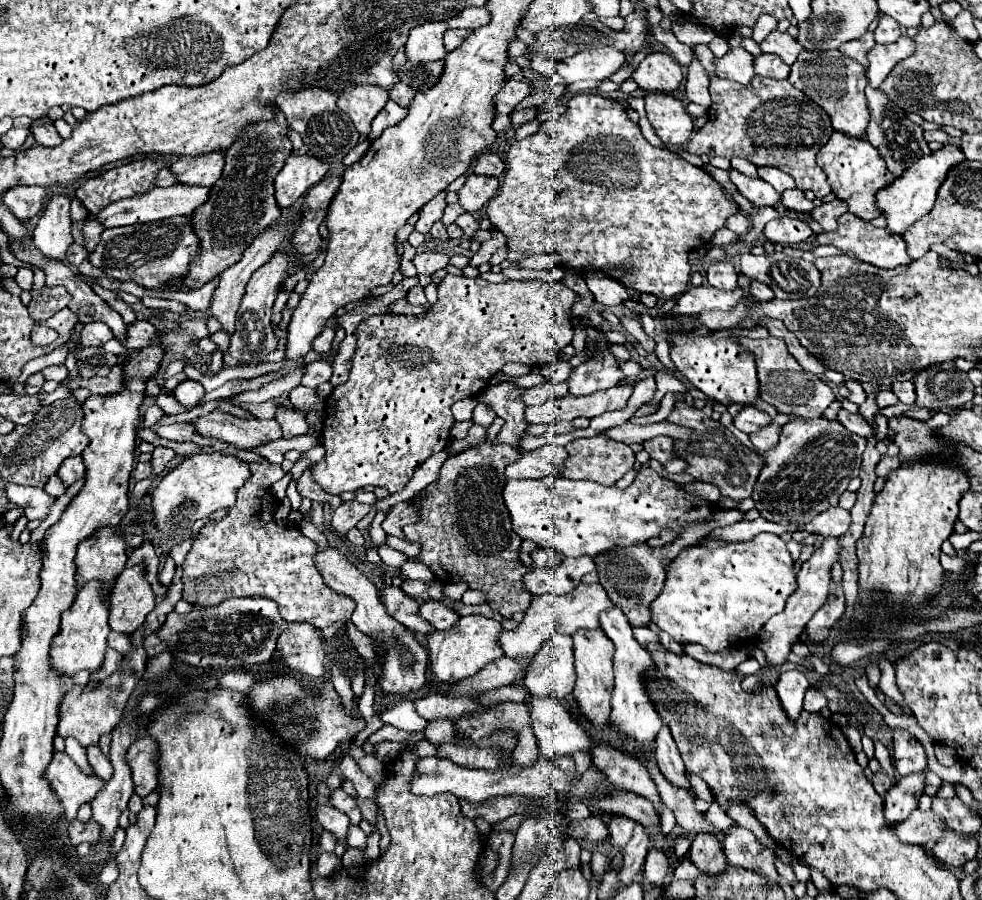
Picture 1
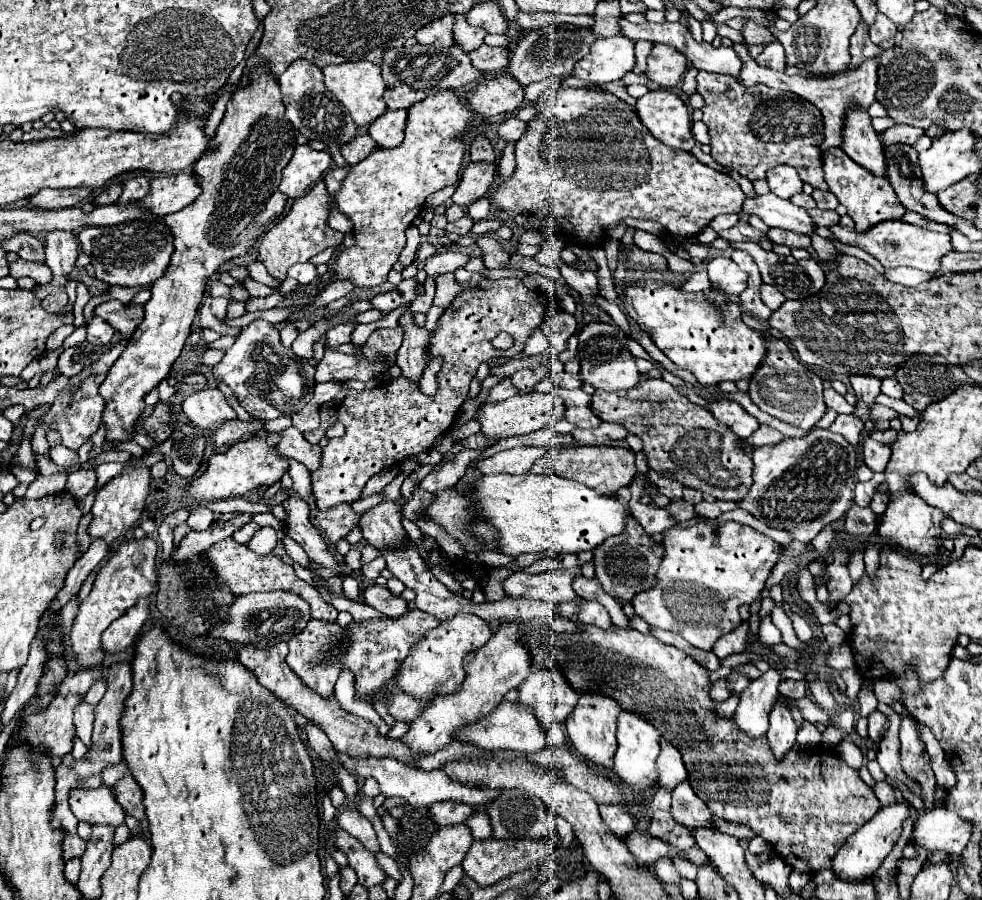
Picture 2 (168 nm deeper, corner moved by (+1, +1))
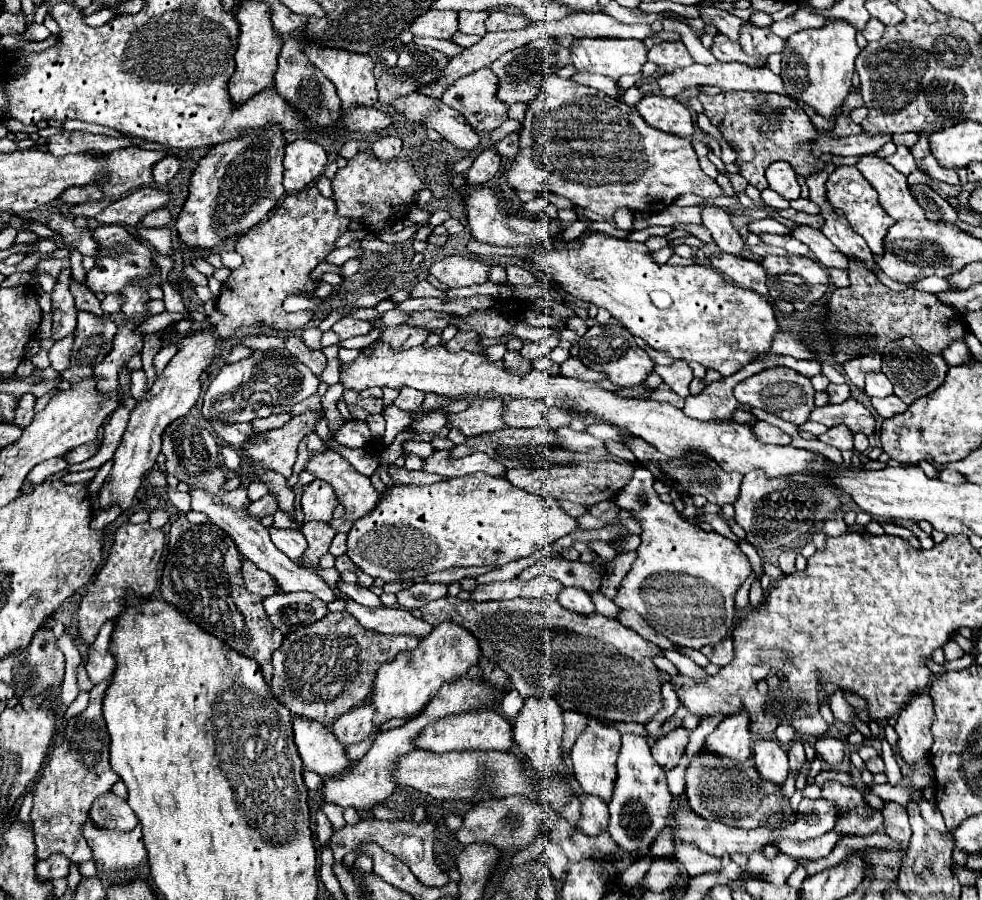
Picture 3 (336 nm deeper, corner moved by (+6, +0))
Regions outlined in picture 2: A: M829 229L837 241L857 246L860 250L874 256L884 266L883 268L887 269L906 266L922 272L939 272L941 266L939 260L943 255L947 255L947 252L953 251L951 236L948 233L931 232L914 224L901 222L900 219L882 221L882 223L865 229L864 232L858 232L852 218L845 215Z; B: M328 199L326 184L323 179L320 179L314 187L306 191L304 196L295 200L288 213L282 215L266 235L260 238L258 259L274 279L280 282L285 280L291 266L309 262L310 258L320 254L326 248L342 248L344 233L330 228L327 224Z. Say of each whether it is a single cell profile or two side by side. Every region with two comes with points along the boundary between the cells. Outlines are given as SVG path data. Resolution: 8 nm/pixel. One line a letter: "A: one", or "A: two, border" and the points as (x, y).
A: one
B: one

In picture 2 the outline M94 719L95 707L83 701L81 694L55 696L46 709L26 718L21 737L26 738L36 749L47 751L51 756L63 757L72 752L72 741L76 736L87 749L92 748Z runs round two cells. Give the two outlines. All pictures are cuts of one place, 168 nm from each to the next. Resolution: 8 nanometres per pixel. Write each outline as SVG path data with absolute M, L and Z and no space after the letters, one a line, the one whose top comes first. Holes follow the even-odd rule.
M81 694L55 696L46 709L26 718L21 737L51 756L66 756L77 736L74 712L82 701Z
M82 701L74 712L74 725L76 725L77 737L82 740L87 749L92 748L92 733L95 719L95 707L86 701Z

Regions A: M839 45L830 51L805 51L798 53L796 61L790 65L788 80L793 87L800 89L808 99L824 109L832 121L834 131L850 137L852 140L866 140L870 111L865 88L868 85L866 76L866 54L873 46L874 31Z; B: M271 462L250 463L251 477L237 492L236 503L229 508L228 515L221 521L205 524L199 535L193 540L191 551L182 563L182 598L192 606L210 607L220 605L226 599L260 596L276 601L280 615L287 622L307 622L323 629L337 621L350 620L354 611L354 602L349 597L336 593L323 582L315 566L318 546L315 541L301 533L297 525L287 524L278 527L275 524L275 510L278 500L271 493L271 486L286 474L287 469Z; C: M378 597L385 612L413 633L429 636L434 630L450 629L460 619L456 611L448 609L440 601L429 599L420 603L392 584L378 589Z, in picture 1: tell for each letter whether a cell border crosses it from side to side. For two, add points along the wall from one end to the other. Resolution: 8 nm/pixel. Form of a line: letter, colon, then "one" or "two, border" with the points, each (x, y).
A: two, border (837, 50), (840, 50), (846, 56), (858, 60), (865, 68)
B: one
C: two, border (420, 603), (418, 614), (434, 629)

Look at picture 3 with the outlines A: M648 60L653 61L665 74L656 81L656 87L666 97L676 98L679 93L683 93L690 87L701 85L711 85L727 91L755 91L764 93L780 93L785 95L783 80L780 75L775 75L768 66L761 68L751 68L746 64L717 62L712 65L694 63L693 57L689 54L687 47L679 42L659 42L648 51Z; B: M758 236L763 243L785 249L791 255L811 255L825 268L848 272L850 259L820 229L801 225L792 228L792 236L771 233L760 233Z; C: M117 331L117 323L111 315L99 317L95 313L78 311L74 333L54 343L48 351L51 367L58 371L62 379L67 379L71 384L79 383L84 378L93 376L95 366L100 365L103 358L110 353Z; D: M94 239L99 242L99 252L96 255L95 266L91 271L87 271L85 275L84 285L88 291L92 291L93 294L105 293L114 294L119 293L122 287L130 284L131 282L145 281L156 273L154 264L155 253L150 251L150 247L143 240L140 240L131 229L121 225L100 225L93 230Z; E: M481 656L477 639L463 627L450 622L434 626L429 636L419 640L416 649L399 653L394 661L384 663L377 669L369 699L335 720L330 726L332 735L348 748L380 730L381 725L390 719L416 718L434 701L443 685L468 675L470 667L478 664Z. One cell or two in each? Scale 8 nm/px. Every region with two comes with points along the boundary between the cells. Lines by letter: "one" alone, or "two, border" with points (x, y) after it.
A: two, border (693, 64), (677, 67), (669, 72), (665, 72)
B: two, border (791, 236), (800, 240), (811, 254)
C: two, border (72, 333), (73, 340), (70, 348), (69, 363), (60, 374)
D: one
E: two, border (368, 700), (374, 709), (373, 724), (377, 730)

